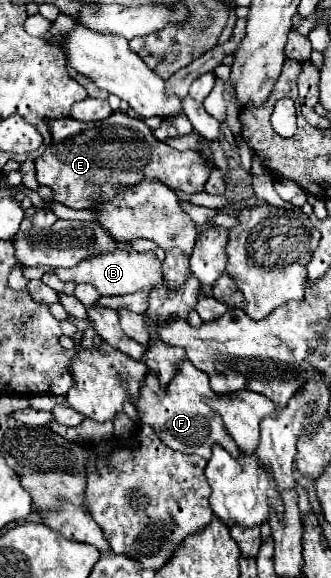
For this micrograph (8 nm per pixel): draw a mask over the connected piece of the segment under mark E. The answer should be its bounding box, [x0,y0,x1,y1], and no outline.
[36,115,210,209]

